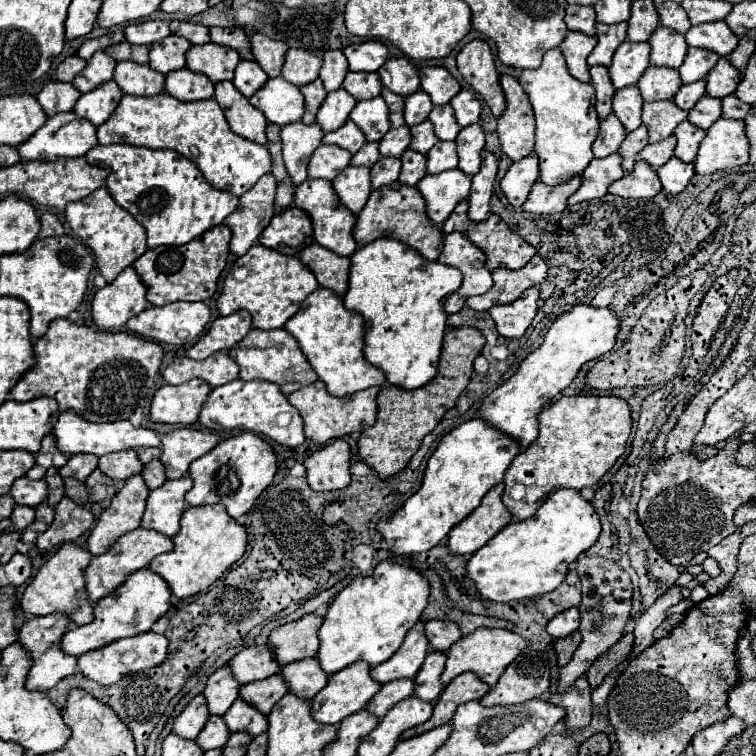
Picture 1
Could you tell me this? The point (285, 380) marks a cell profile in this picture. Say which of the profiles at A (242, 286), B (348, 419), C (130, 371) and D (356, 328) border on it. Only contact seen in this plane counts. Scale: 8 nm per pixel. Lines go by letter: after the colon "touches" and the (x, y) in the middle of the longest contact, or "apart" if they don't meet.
A: touches (267, 329)
B: touches (303, 387)
C: apart
D: touches (302, 351)

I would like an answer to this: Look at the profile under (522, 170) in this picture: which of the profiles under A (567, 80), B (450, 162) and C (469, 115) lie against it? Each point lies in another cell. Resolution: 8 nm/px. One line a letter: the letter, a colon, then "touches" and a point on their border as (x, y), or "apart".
A: touches (538, 164)
B: apart
C: apart

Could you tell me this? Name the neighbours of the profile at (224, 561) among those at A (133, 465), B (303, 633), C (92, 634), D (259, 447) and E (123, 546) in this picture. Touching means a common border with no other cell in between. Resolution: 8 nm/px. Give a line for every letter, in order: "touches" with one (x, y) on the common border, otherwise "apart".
A: apart
B: apart
C: touches (162, 579)
D: touches (215, 503)
E: touches (164, 552)

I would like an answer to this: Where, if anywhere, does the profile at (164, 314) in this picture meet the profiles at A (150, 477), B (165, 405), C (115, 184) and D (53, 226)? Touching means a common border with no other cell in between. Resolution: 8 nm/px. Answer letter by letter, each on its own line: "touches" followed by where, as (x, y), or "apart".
A: apart
B: apart
C: apart
D: apart

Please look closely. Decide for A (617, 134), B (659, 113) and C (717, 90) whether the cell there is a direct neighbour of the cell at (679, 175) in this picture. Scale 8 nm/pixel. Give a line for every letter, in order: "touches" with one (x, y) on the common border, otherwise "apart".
A: apart
B: apart
C: apart

